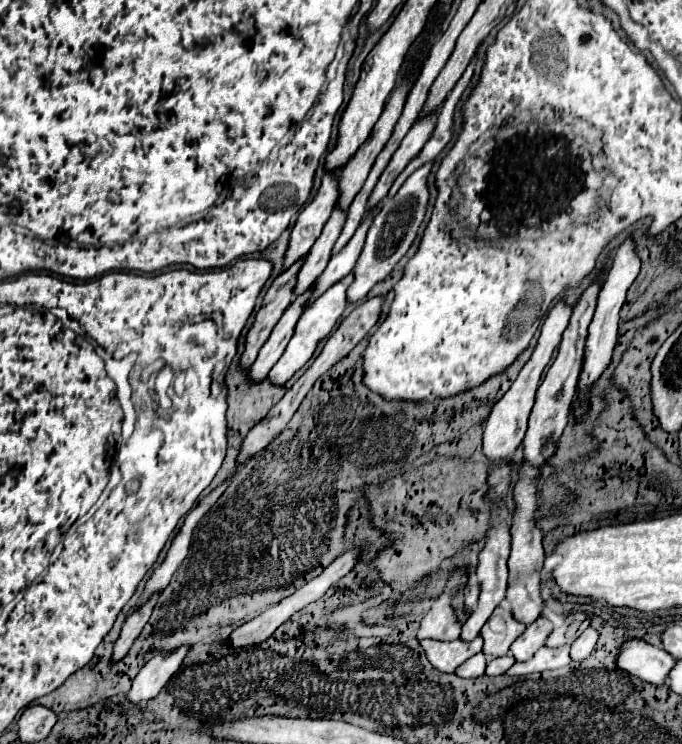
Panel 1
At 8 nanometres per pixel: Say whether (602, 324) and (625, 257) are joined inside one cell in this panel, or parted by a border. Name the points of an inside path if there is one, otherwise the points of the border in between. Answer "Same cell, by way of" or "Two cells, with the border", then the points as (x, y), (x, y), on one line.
Same cell, by way of (610, 291)

